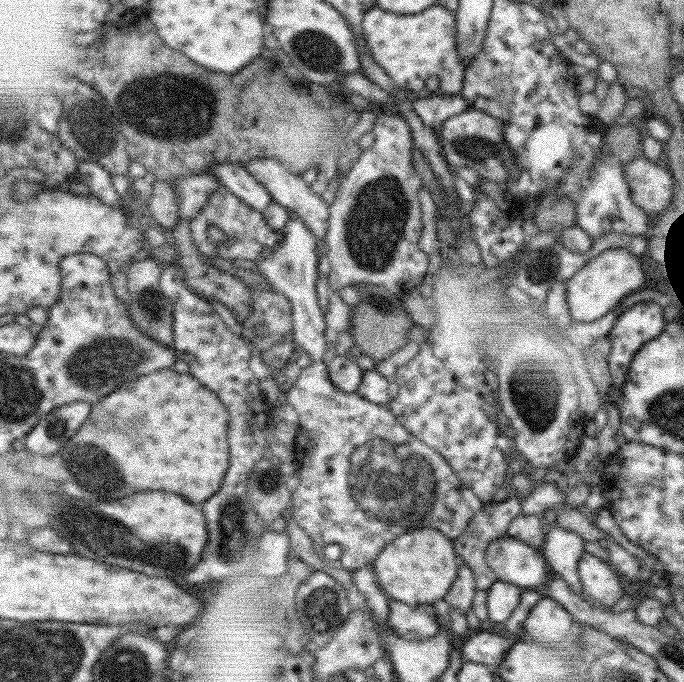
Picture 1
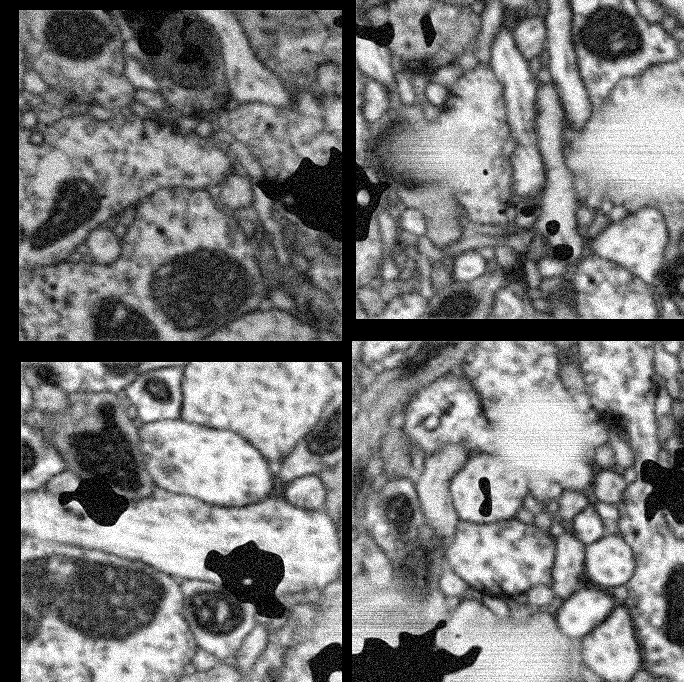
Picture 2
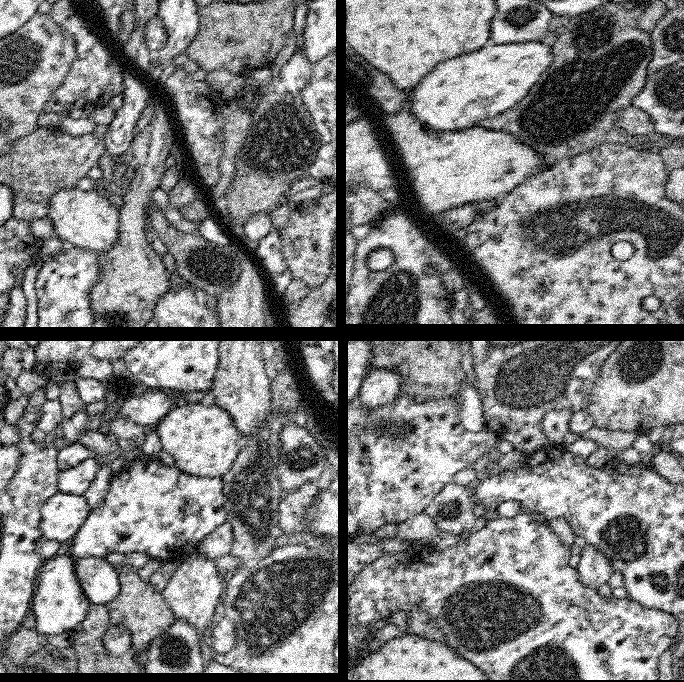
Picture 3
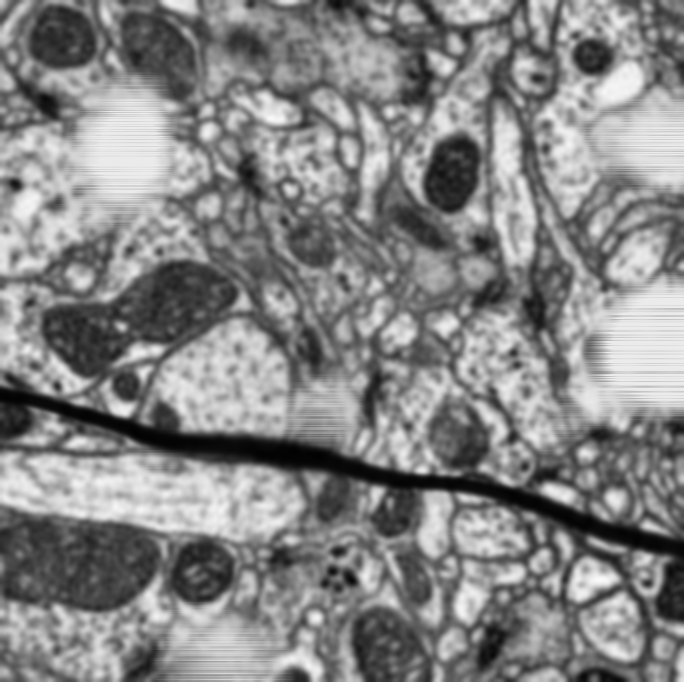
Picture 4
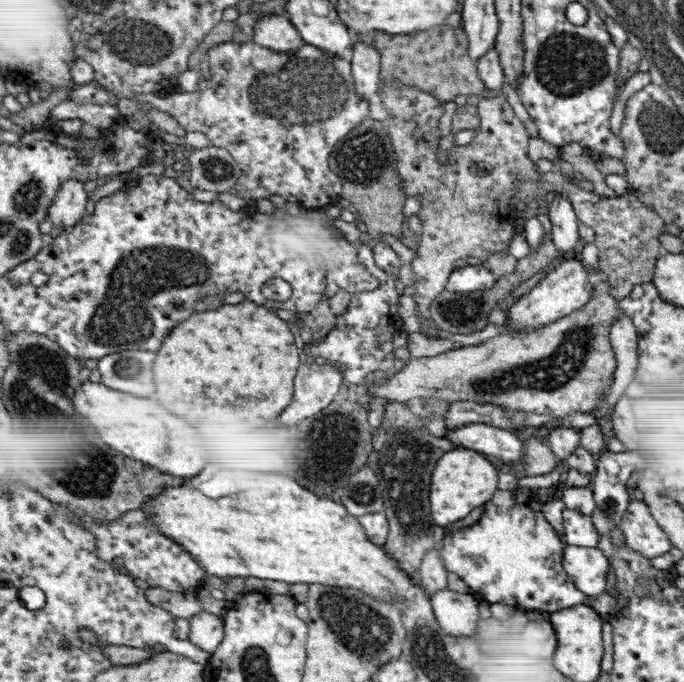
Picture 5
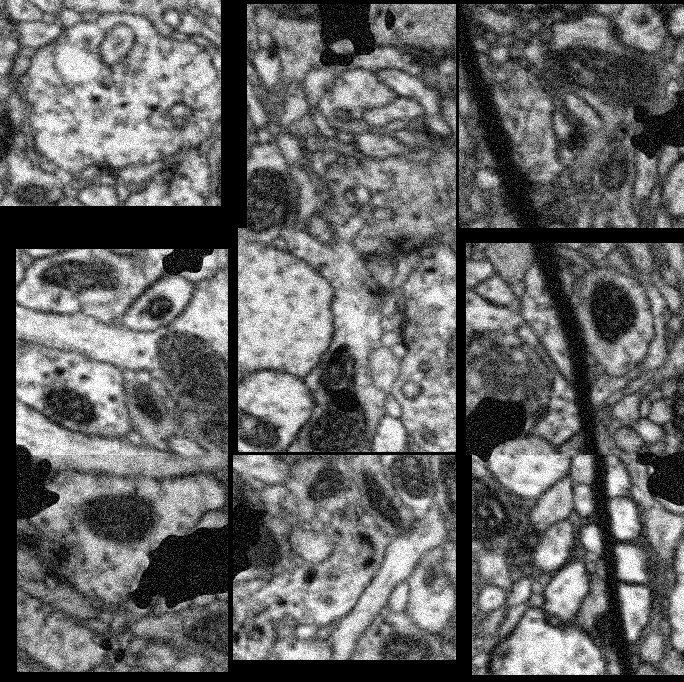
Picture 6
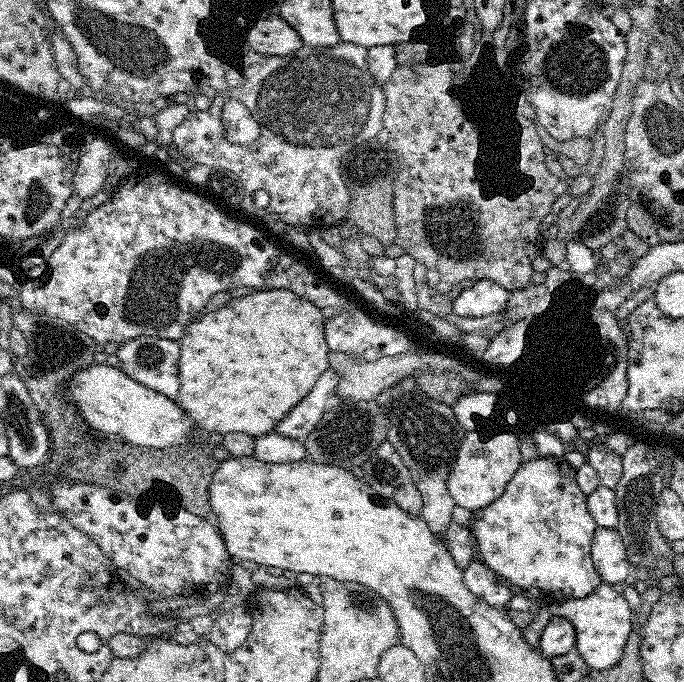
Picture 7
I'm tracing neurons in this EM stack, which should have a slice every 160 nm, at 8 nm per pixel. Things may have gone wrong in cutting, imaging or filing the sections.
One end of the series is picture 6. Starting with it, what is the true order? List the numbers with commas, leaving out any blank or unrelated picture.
6, 1, 4, 2, 3, 5, 7

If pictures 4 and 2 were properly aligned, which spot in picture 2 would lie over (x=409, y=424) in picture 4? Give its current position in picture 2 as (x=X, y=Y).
(x=423, y=406)

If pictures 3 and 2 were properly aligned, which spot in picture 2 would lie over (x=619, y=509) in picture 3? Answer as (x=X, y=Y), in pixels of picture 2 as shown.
(x=83, y=174)

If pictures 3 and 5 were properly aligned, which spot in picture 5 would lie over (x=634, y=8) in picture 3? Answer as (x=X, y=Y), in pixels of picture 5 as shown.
(x=18, y=356)

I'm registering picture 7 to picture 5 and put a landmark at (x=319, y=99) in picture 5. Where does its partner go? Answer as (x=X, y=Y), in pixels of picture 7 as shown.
(x=325, y=112)

